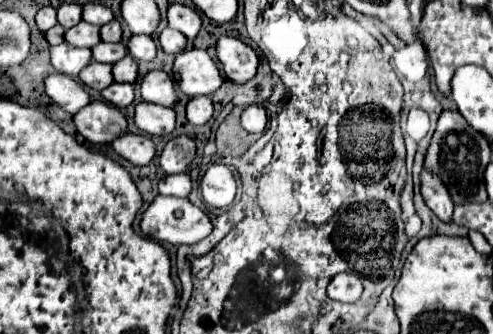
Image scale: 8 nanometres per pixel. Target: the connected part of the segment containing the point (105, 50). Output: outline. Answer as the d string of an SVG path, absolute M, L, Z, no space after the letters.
M100 42L92 48L92 60L96 62L102 62L102 64L116 64L120 58L126 56L126 48L124 44L106 44L106 42Z

